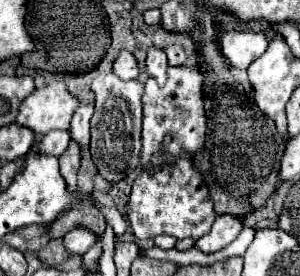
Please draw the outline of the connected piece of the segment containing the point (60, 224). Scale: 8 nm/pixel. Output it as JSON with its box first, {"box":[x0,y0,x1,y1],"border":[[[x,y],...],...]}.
{"box":[46,199,106,239],"border":[[[88,199],[74,205],[72,209],[64,211],[62,215],[58,215],[58,219],[54,223],[50,223],[46,227],[46,231],[48,231],[50,239],[60,239],[68,231],[78,229],[78,227],[94,231],[96,235],[102,235],[106,229],[106,221],[104,221],[102,213],[92,203],[88,203]]]}

